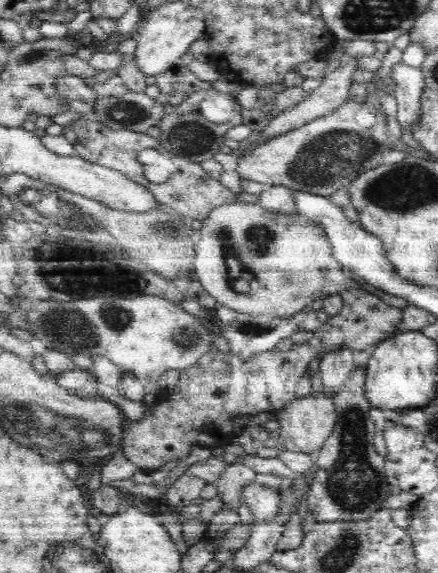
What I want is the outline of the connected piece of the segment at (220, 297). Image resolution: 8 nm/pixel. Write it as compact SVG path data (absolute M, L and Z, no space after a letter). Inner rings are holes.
M238 201L214 208L201 222L202 239L195 246L195 258L193 259L194 277L200 281L202 287L216 299L218 304L235 309L237 312L252 315L268 314L274 317L287 318L298 313L298 311L303 311L306 305L312 304L316 299L328 298L330 295L339 294L344 289L360 285L359 280L347 277L342 266L336 261L324 228L320 224L304 218L298 212L284 215L278 212L270 212L260 206L259 203L251 204ZM224 247L228 247L230 255L238 259L238 261L228 261L228 273L232 273L233 280L241 276L240 263L242 263L246 271L250 271L252 275L258 275L256 279L266 281L268 287L272 287L272 289L262 289L256 293L250 291L250 295L240 295L239 292L232 291L230 279L226 277Z

